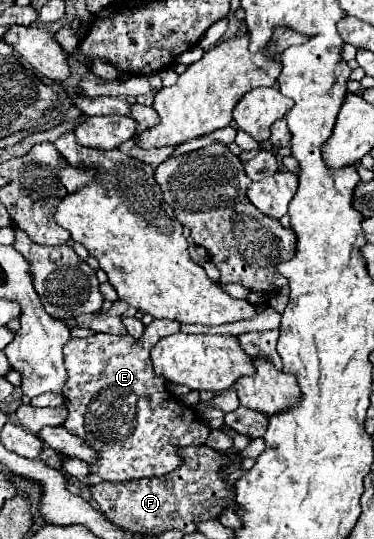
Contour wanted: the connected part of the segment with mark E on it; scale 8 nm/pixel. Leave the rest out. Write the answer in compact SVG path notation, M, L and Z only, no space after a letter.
M153 320L137 342L129 336L93 334L65 344L69 416L63 426L97 452L97 462L89 466L91 474L103 480L163 476L181 462L177 446L201 446L207 442L209 428L193 408L167 394L165 380L155 376L149 358L153 346L163 336L179 332L179 328L179 322Z

